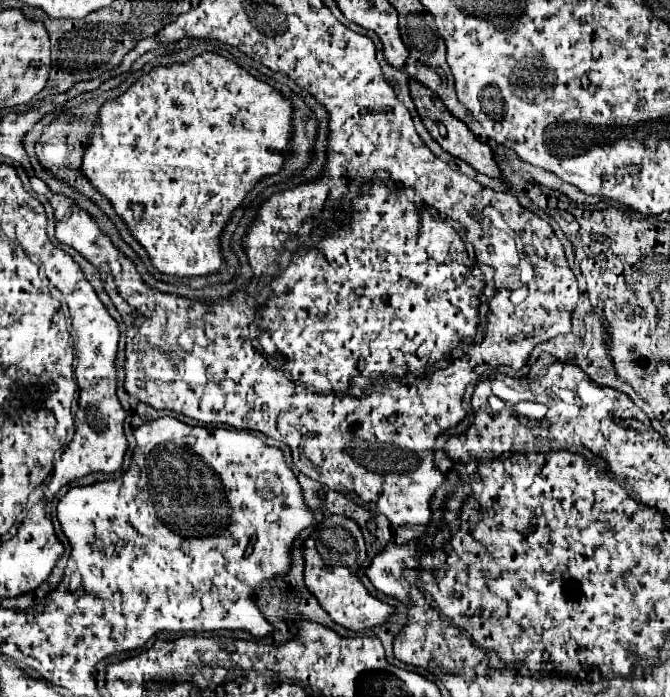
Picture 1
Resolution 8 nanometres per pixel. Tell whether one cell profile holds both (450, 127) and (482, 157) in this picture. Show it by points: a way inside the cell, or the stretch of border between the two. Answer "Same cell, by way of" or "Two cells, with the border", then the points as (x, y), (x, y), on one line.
Same cell, by way of (462, 131)

